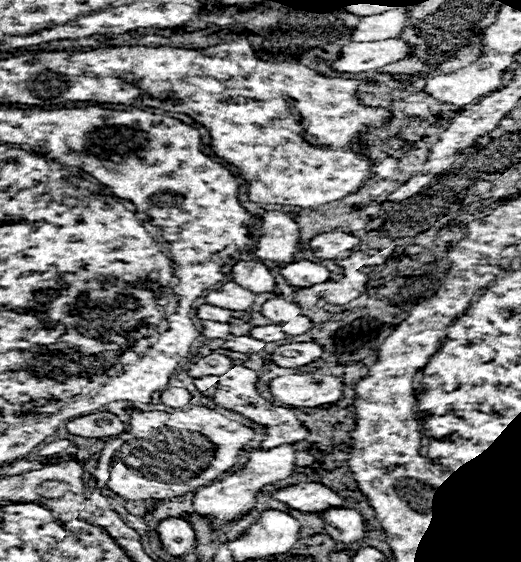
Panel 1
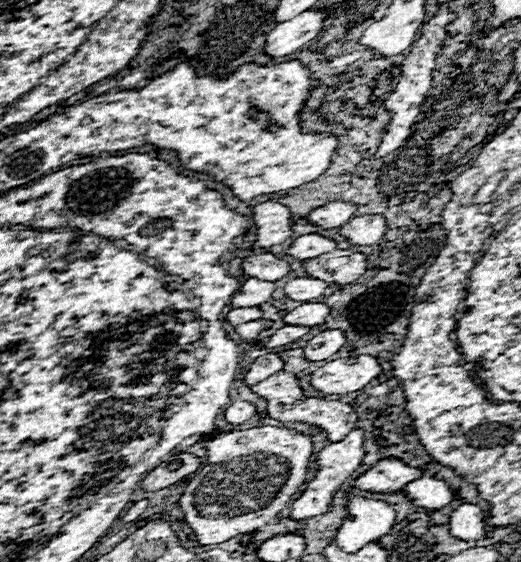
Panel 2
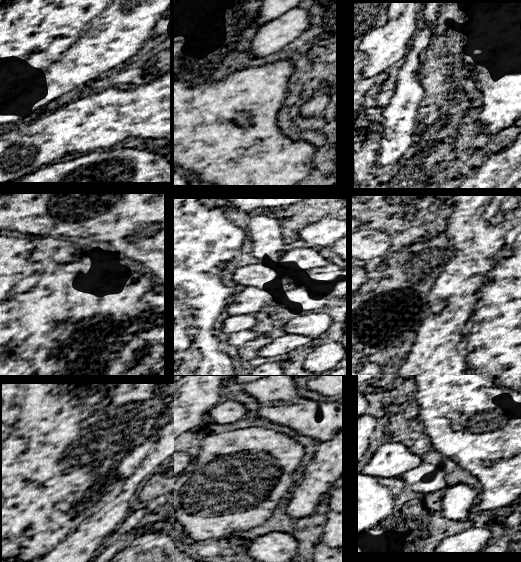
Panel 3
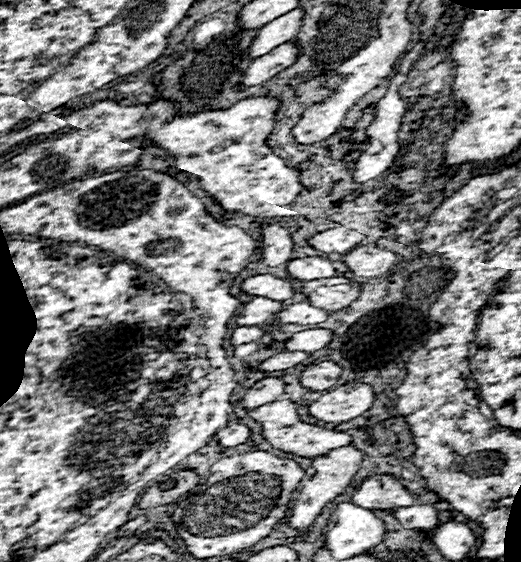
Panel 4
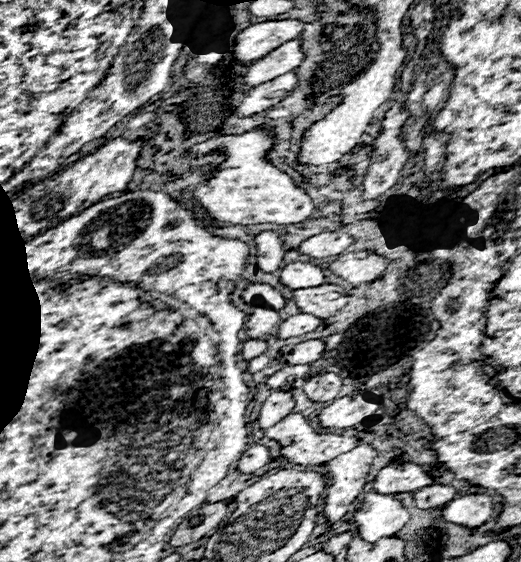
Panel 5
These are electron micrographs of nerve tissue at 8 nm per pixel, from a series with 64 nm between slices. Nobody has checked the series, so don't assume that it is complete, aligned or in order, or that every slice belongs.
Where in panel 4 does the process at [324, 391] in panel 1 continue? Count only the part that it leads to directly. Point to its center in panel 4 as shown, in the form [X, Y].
[349, 402]

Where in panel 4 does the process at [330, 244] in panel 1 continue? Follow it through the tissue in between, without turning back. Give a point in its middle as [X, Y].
[342, 240]

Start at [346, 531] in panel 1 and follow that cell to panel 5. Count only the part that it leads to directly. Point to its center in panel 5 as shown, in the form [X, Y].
[430, 497]

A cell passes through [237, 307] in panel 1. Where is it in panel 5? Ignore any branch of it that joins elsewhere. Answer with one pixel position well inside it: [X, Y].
[263, 321]

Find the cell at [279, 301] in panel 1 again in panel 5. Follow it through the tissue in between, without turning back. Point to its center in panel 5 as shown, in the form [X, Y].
[300, 324]

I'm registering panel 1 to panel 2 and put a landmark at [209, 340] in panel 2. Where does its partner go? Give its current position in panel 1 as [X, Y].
[167, 322]

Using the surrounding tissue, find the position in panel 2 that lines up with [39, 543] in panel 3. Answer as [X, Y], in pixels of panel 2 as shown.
[42, 527]

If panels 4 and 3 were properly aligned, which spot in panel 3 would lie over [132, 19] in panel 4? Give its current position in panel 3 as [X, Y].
[123, 11]

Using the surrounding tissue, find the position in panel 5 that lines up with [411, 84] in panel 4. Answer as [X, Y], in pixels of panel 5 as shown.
[421, 88]

